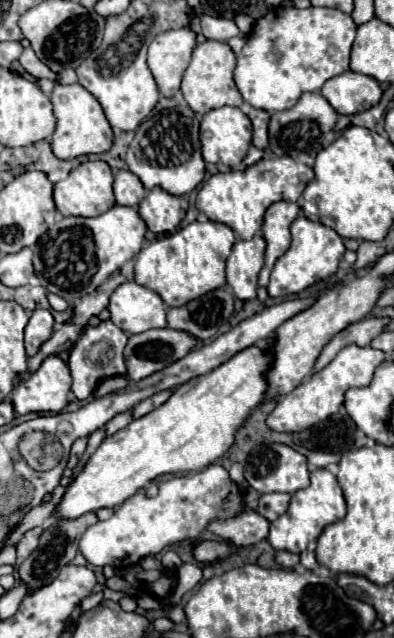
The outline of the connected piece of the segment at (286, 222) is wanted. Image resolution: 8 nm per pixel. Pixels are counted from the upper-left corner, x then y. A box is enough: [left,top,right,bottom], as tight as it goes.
[260,202,300,286]

